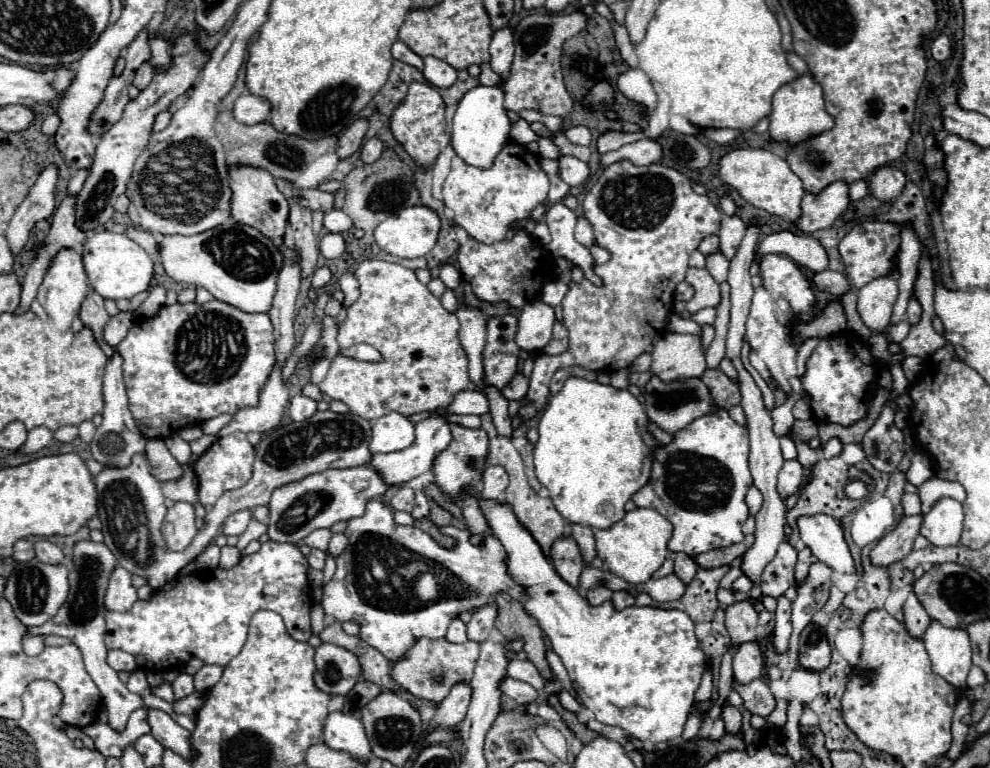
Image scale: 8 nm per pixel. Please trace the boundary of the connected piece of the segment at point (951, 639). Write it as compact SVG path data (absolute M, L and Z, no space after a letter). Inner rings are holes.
M932 621L922 641L932 659L932 671L944 677L950 685L966 689L966 675L972 667L968 633L964 629L948 629L938 621Z

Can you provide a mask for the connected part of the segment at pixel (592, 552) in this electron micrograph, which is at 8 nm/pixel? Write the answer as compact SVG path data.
M574 525L572 527L572 539L578 543L582 557L584 557L584 565L590 565L592 559L596 557L596 545L594 545L594 533L590 527L584 525Z

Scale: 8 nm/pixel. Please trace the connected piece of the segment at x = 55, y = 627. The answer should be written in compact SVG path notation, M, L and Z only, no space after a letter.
M78 541L74 545L72 561L68 565L70 565L70 587L74 589L74 597L68 599L62 605L62 609L58 611L58 615L54 615L44 625L26 627L26 633L22 639L24 653L26 655L38 655L44 649L44 637L46 635L62 635L62 637L68 637L70 641L74 641L78 645L78 649L82 651L88 675L92 677L92 681L98 685L98 689L102 693L102 701L104 701L106 711L108 711L108 725L116 731L124 731L130 713L134 709L142 707L144 701L140 695L130 693L126 689L126 685L118 679L118 673L106 663L108 649L104 645L104 593L106 593L108 577L116 565L116 557L110 553L110 549L106 549L104 543Z

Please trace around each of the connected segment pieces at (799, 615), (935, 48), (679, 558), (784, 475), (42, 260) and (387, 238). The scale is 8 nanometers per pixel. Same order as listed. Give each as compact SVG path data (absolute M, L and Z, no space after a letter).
M816 561L810 567L810 575L804 585L798 585L798 595L792 601L792 627L794 633L790 637L790 651L786 653L790 667L798 667L798 637L800 631L812 621L812 615L822 609L822 605L828 601L830 593L830 573L832 569L828 565L822 565Z
M940 35L938 39L934 39L930 45L930 53L936 61L948 59L950 57L950 39L946 35Z
M676 553L676 555L674 555L674 563L676 563L674 575L676 575L684 585L688 585L688 583L694 579L694 575L696 575L698 565L696 565L686 553Z
M792 459L792 461L784 461L784 467L778 473L778 493L782 499L786 499L788 495L796 493L802 483L804 483L804 467Z
M68 195L60 203L60 207L54 211L50 233L46 235L42 247L36 253L36 259L32 261L32 265L24 277L20 305L14 311L14 315L22 315L30 309L30 303L36 297L36 291L38 291L54 255L62 249L74 249L76 245L84 243L84 233L74 225L74 201L76 201L76 197Z
M406 207L376 227L376 243L382 251L396 257L422 257L438 239L440 219L424 207Z

